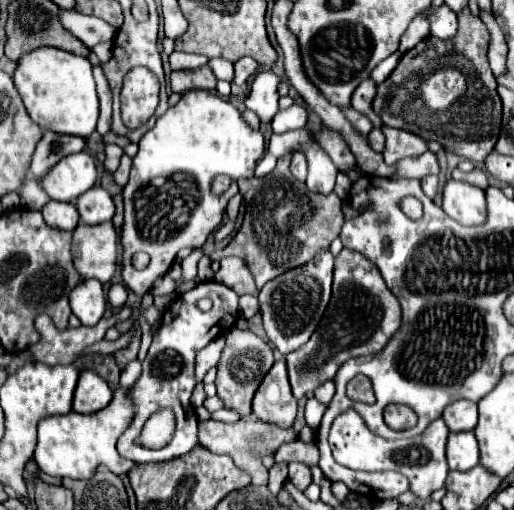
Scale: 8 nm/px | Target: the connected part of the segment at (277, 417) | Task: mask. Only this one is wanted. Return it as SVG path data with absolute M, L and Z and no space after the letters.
M278 359L262 379L252 399L252 413L264 421L290 429L296 419L296 399L290 391L286 361Z

